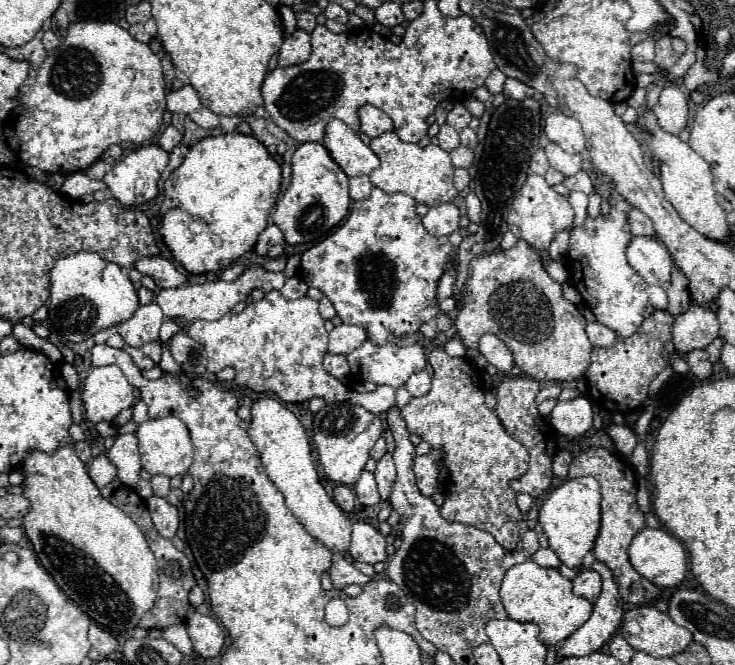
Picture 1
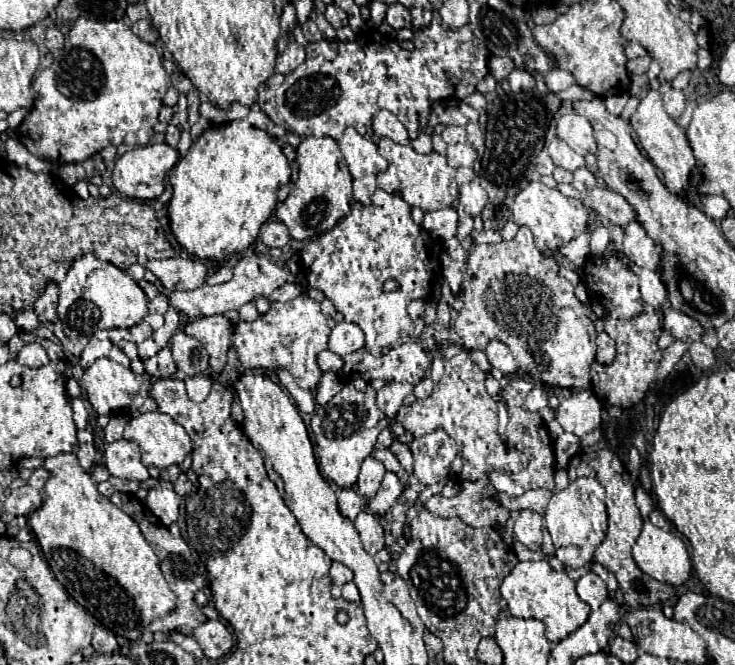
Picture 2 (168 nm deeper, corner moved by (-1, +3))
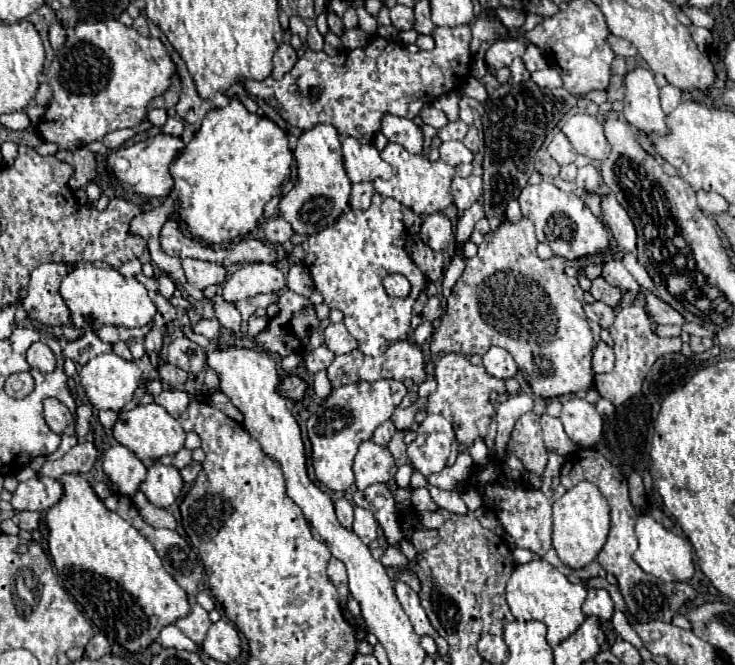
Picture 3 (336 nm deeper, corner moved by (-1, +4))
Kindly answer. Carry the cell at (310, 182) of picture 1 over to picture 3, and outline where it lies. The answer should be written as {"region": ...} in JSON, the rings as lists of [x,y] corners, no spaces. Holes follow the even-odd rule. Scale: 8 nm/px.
{"region":[[[316,125],[314,129],[308,129],[298,139],[298,145],[294,149],[296,165],[298,165],[298,179],[296,185],[288,195],[280,201],[280,217],[284,217],[292,229],[300,235],[314,235],[322,231],[324,227],[332,225],[348,207],[350,197],[350,179],[344,169],[338,131],[332,125]]]}

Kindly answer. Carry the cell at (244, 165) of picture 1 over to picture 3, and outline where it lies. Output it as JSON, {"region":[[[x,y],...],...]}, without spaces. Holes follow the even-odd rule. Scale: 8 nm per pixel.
{"region":[[[232,99],[222,109],[212,109],[202,119],[198,133],[184,147],[184,151],[180,151],[170,167],[174,191],[178,195],[180,219],[186,223],[186,229],[192,233],[192,237],[204,241],[206,245],[224,245],[236,237],[246,237],[258,225],[264,205],[280,193],[282,184],[290,177],[293,161],[286,133],[270,119],[248,113],[238,99]]]}

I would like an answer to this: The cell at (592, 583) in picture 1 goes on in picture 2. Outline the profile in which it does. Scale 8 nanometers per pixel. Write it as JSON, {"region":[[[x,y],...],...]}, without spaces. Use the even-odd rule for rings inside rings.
{"region":[[[594,572],[584,574],[584,576],[576,582],[576,594],[578,594],[578,598],[580,598],[582,602],[588,604],[590,610],[600,608],[600,604],[608,598],[604,580],[600,580]]]}

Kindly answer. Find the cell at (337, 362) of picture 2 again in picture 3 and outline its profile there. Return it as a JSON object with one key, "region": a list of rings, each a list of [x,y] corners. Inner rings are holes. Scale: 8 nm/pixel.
{"region":[[[320,345],[318,349],[314,349],[312,353],[306,355],[306,369],[308,369],[310,373],[316,373],[316,371],[320,371],[320,369],[328,369],[330,363],[334,361],[334,357],[336,357],[336,355],[334,355],[326,345]]]}

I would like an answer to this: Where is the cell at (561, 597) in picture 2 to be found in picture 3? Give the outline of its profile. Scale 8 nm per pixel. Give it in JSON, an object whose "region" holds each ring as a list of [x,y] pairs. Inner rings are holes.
{"region":[[[532,561],[528,565],[518,565],[506,585],[506,599],[512,609],[512,615],[518,621],[542,621],[548,627],[548,643],[556,647],[564,639],[568,639],[586,619],[582,613],[582,603],[586,599],[586,589],[582,585],[570,583],[566,575],[562,575],[548,561]]]}

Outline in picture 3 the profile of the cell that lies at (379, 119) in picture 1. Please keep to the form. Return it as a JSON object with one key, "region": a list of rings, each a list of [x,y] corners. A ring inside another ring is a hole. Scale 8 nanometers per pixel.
{"region":[[[384,115],[380,133],[390,143],[398,143],[410,153],[422,153],[422,129],[410,119],[402,119],[396,115]]]}

